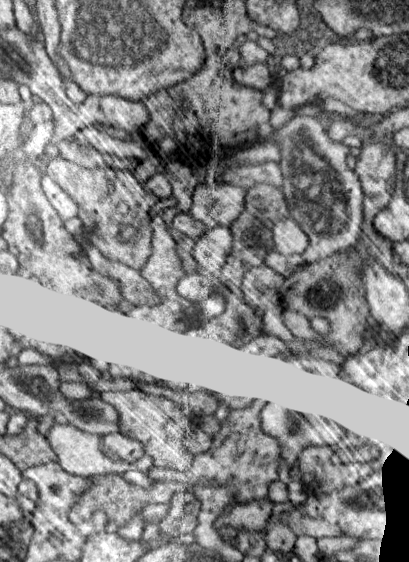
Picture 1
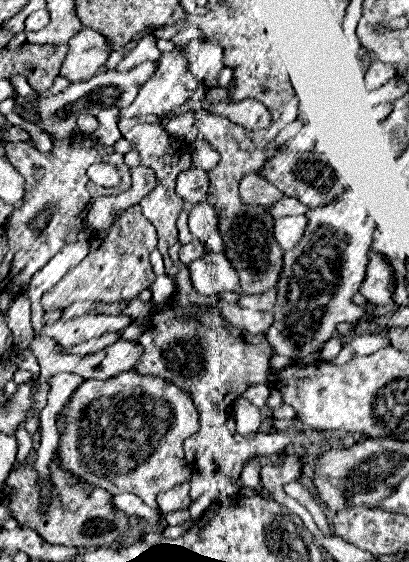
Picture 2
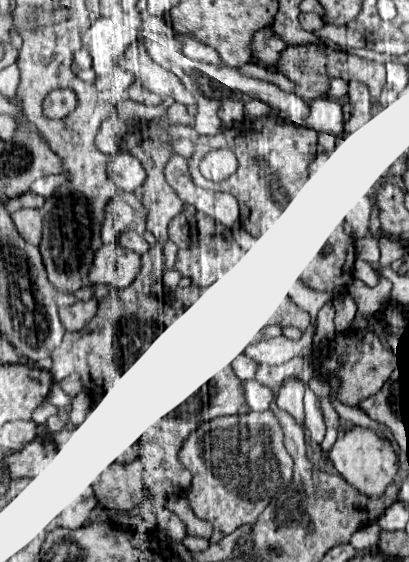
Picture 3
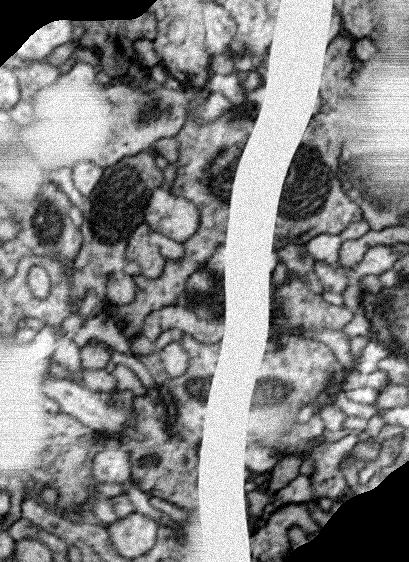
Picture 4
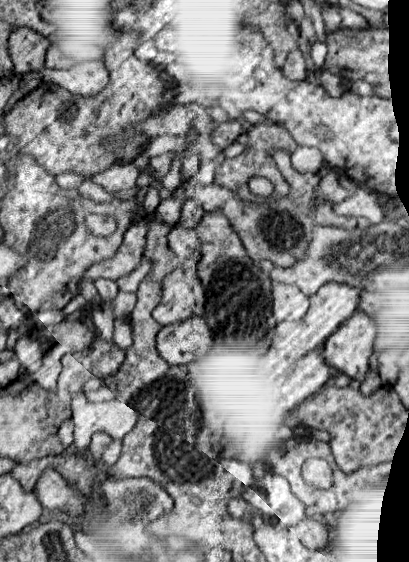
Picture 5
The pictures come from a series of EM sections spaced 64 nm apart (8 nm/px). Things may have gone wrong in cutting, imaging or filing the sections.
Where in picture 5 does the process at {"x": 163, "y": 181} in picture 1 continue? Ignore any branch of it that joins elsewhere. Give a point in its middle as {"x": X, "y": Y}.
{"x": 124, "y": 335}

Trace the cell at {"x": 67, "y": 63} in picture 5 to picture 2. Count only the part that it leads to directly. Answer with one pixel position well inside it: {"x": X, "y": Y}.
{"x": 37, "y": 21}

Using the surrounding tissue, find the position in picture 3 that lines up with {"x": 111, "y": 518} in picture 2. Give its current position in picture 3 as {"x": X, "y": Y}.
{"x": 263, "y": 544}

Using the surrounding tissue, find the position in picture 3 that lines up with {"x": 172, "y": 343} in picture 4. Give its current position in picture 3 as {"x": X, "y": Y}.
{"x": 201, "y": 171}

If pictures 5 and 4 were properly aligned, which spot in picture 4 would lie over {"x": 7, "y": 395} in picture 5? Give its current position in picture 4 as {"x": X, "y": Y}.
{"x": 400, "y": 345}

